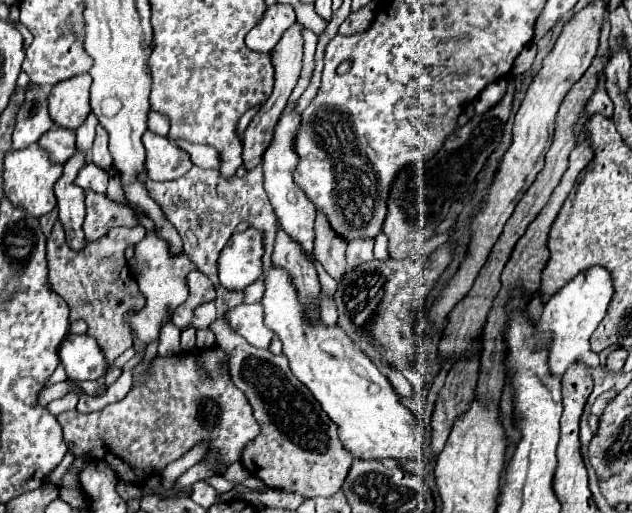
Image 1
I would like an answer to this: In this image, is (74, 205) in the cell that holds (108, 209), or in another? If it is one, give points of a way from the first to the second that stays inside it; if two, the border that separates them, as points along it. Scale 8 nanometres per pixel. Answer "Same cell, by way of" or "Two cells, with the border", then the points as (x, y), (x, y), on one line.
Two cells, with the border (85, 189), (85, 218), (82, 224), (82, 230), (84, 231), (87, 241)

